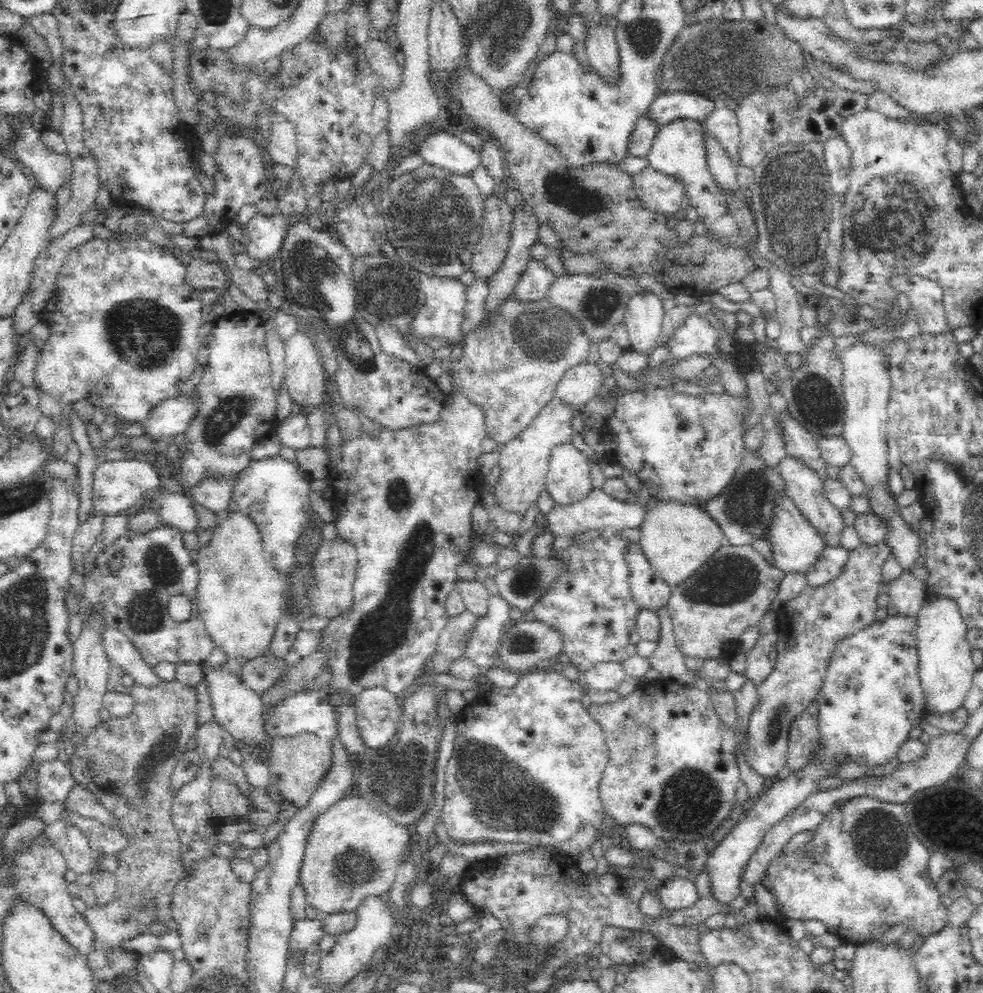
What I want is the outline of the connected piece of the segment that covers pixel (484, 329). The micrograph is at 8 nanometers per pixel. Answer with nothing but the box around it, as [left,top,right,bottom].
[475,198,540,334]

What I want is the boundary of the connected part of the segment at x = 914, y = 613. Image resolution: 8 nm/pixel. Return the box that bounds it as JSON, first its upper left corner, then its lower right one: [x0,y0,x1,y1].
[887,571,930,619]

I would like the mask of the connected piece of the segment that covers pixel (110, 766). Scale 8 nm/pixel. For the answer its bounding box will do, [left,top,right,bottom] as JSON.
[71,679,202,972]

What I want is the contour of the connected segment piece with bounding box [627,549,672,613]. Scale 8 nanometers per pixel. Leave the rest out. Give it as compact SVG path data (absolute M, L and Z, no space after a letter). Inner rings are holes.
M641 549L628 558L630 590L633 601L641 609L657 612L667 606L672 587L650 566Z

